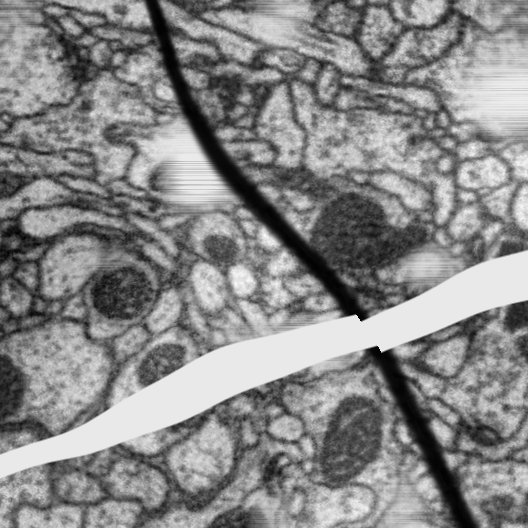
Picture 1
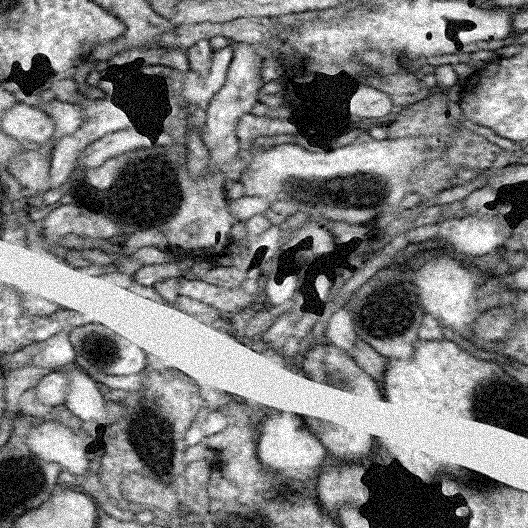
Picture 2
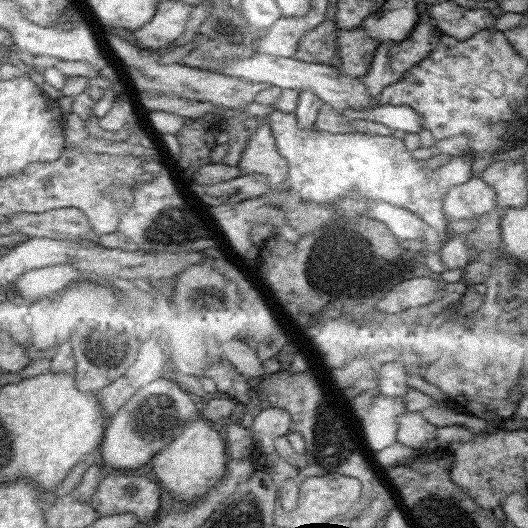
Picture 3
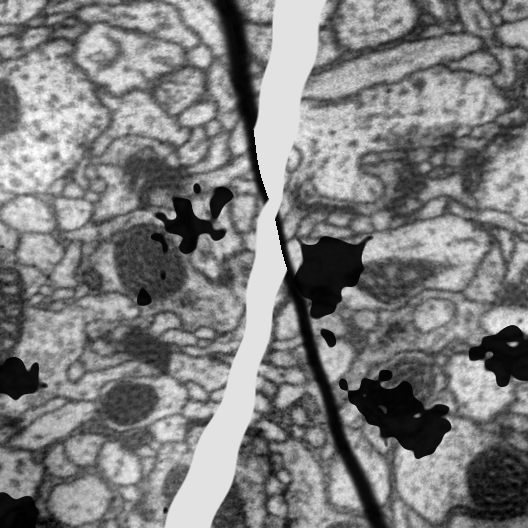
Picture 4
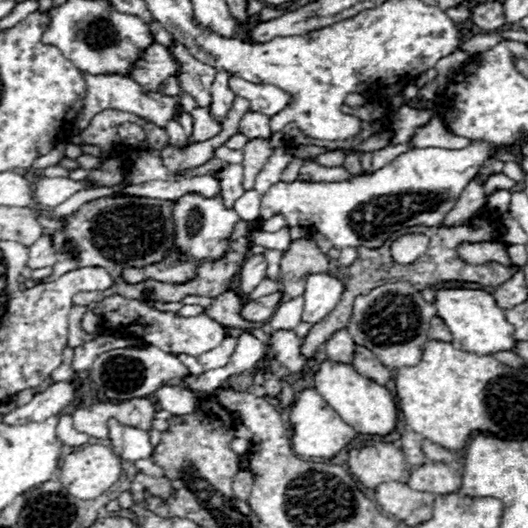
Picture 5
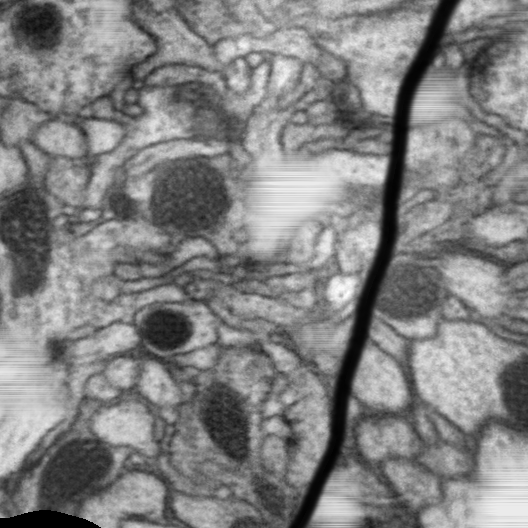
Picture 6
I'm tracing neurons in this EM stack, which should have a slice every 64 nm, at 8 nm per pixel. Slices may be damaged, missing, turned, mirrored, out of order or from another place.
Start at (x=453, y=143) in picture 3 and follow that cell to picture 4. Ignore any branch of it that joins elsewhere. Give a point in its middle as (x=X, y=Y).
(x=71, y=191)

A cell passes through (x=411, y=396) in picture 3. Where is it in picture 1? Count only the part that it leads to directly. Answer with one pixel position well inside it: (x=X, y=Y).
(x=445, y=438)

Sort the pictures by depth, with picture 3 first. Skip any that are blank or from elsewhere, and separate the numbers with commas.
3, 1, 2, 6, 4, 5

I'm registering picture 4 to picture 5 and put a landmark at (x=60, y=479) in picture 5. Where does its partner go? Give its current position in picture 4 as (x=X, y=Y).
(x=48, y=505)

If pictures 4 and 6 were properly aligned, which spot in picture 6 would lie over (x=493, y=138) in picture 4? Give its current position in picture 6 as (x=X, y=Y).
(x=490, y=41)

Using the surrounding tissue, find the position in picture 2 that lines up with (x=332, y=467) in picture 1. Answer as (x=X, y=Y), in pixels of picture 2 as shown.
(x=165, y=456)

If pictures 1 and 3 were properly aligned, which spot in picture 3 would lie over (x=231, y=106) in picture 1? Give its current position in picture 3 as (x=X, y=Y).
(x=214, y=146)

